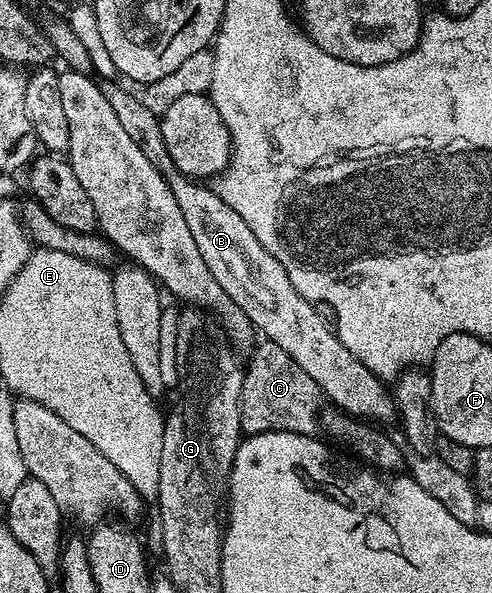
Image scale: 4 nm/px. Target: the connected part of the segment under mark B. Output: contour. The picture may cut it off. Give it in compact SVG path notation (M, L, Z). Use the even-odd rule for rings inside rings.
M102 78L99 85L100 93L110 102L111 109L115 111L115 117L123 129L130 134L147 161L150 161L155 171L166 181L212 277L231 297L231 301L247 314L258 332L265 339L275 341L287 352L315 381L322 394L336 404L334 406L340 412L355 419L375 423L391 418L394 420L397 412L392 392L386 390L386 384L354 357L353 351L341 341L330 322L328 325L314 308L316 306L298 293L292 274L275 258L272 251L262 245L254 230L247 225L247 221L244 221L231 205L227 205L217 195L216 190L198 185L183 174L171 160L166 151L166 142L163 141L160 118L147 108L142 98L136 98L129 90L122 89L117 82Z

